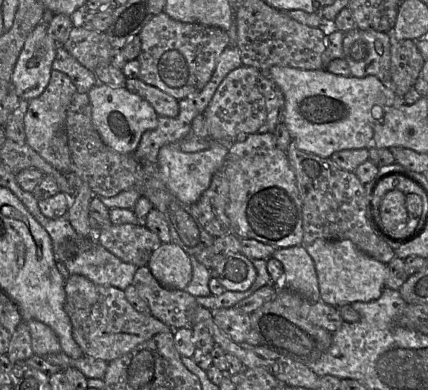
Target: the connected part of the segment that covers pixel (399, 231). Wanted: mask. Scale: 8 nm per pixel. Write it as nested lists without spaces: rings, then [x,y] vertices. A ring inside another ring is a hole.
[[[400,190],[386,193],[380,205],[382,230],[394,240],[405,240],[411,236],[407,231],[408,212],[405,194]]]

